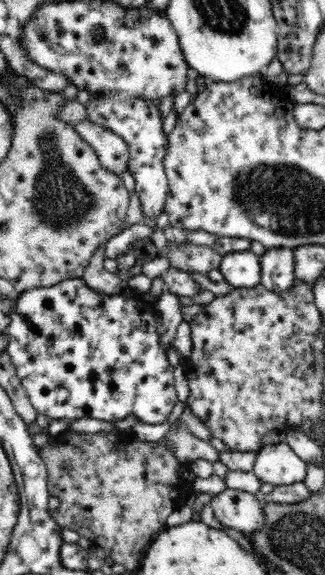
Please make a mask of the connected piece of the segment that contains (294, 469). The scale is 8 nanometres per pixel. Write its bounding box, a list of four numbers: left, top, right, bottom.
[254,443,307,485]

